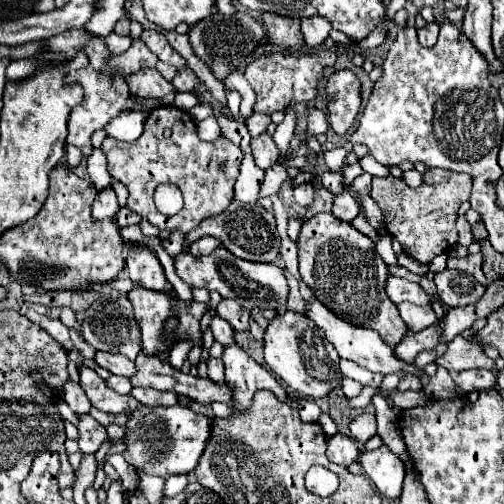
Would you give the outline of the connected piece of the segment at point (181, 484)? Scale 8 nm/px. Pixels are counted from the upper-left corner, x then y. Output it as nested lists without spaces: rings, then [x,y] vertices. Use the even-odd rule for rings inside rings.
[[[172,475],[166,479],[162,493],[164,493],[164,497],[178,495],[186,485],[188,485],[188,475]]]

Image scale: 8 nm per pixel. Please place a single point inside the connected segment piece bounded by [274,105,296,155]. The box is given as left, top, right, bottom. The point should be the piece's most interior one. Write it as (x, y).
(284, 131)

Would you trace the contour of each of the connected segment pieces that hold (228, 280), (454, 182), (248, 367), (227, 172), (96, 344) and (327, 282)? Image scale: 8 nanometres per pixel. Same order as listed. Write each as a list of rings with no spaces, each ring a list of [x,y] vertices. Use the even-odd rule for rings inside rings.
[[[218,247],[214,253],[206,257],[194,257],[190,253],[180,253],[174,259],[176,275],[186,281],[190,287],[204,287],[208,291],[218,291],[222,297],[240,301],[242,307],[252,309],[274,309],[278,313],[286,311],[288,283],[284,277],[284,269],[278,263],[252,263],[234,257],[228,249]]]
[[[432,168],[424,173],[424,181],[418,189],[412,189],[404,183],[404,179],[374,177],[370,197],[380,205],[384,213],[386,231],[402,245],[404,253],[414,257],[420,263],[430,263],[436,255],[450,249],[456,239],[456,215],[462,201],[470,197],[472,179],[466,173]]]
[[[232,343],[224,347],[222,359],[226,363],[226,383],[234,389],[234,409],[246,409],[252,401],[254,391],[258,389],[270,389],[280,401],[297,409],[297,399],[292,398],[291,401],[282,385],[272,377],[272,373],[258,365],[240,345]]]
[[[156,107],[150,111],[144,133],[138,141],[122,143],[106,137],[102,147],[107,159],[109,173],[120,181],[130,193],[130,211],[148,219],[158,229],[182,231],[184,235],[196,229],[204,217],[214,217],[216,213],[224,213],[234,199],[234,181],[238,177],[238,167],[244,159],[244,153],[230,139],[218,139],[206,143],[196,135],[194,119],[178,109],[178,107]],[[164,129],[172,131],[170,139],[164,139]],[[158,183],[174,183],[182,191],[184,207],[178,215],[168,217],[158,213],[152,195]]]
[[[120,295],[116,299],[112,297],[102,297],[94,301],[86,311],[84,311],[84,321],[82,321],[82,337],[98,351],[108,351],[108,353],[120,353],[126,355],[128,359],[136,359],[140,353],[140,329],[132,313],[132,303],[126,299],[126,295]]]
[[[318,213],[302,223],[298,237],[300,277],[334,315],[360,327],[378,331],[386,345],[396,347],[408,333],[398,315],[398,307],[386,297],[386,281],[390,277],[388,265],[376,253],[370,237],[356,231],[350,223],[336,219],[332,213]]]

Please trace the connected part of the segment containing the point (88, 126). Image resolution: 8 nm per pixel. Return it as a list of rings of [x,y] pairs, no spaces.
[[[92,67],[88,69],[82,69],[82,71],[74,71],[68,75],[66,81],[78,81],[82,87],[84,87],[84,101],[72,109],[70,113],[70,119],[68,119],[68,139],[66,143],[72,143],[76,145],[84,157],[90,157],[92,153],[92,143],[90,143],[90,135],[96,131],[96,129],[102,129],[112,117],[116,117],[120,111],[126,111],[126,109],[134,109],[134,103],[128,99],[130,93],[128,93],[128,85],[122,77],[104,77],[102,73],[96,73]]]

